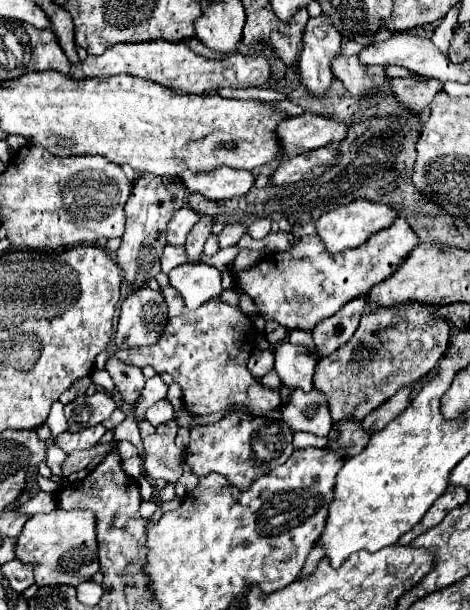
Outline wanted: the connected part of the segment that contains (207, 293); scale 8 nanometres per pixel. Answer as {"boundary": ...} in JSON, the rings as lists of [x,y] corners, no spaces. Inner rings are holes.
{"boundary":[[[183,264],[169,274],[169,284],[177,288],[189,310],[197,310],[203,302],[219,296],[221,270],[207,264]]]}

